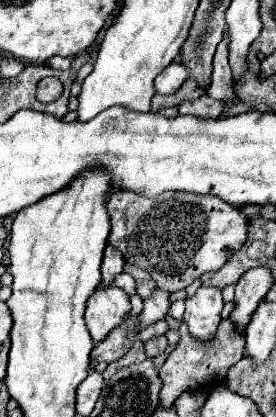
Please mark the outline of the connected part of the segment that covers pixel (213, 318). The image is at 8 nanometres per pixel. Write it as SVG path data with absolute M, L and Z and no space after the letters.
M210 286L198 288L198 292L192 298L186 298L186 308L188 312L184 312L184 322L188 318L190 336L202 342L212 340L222 320L220 312L224 308L220 290Z

